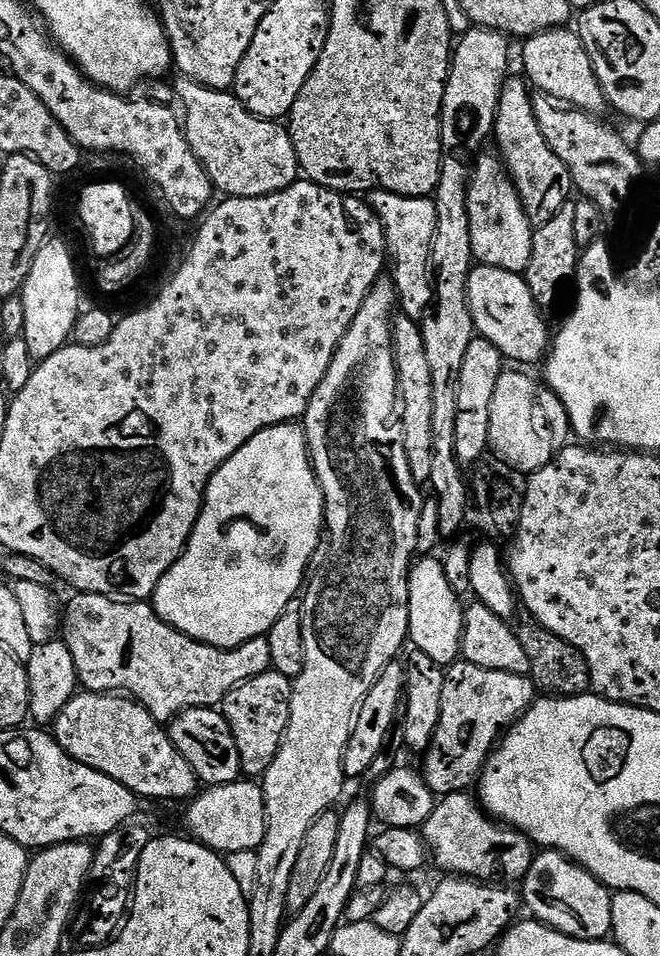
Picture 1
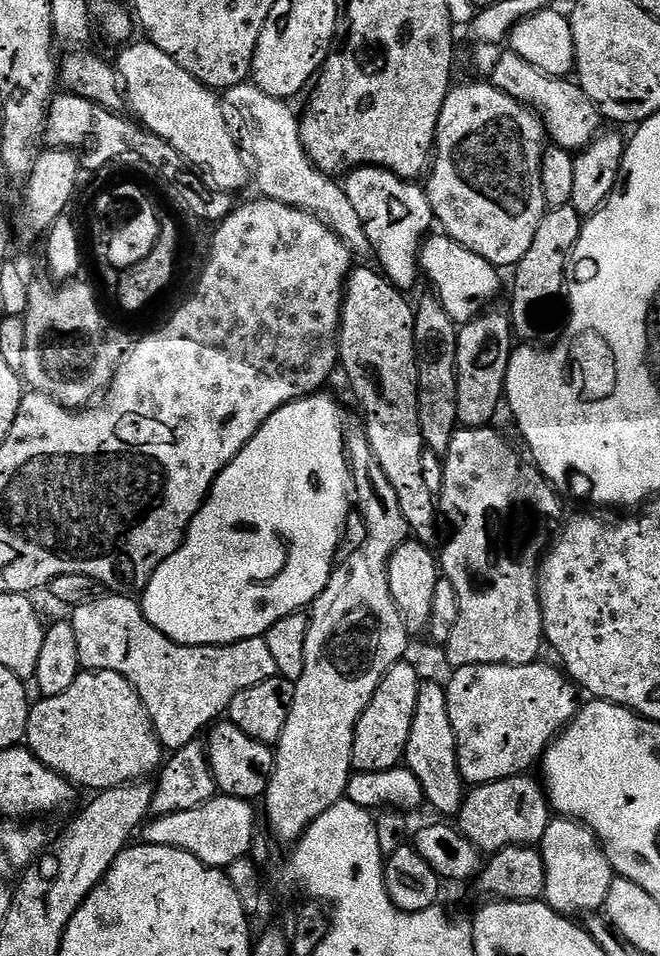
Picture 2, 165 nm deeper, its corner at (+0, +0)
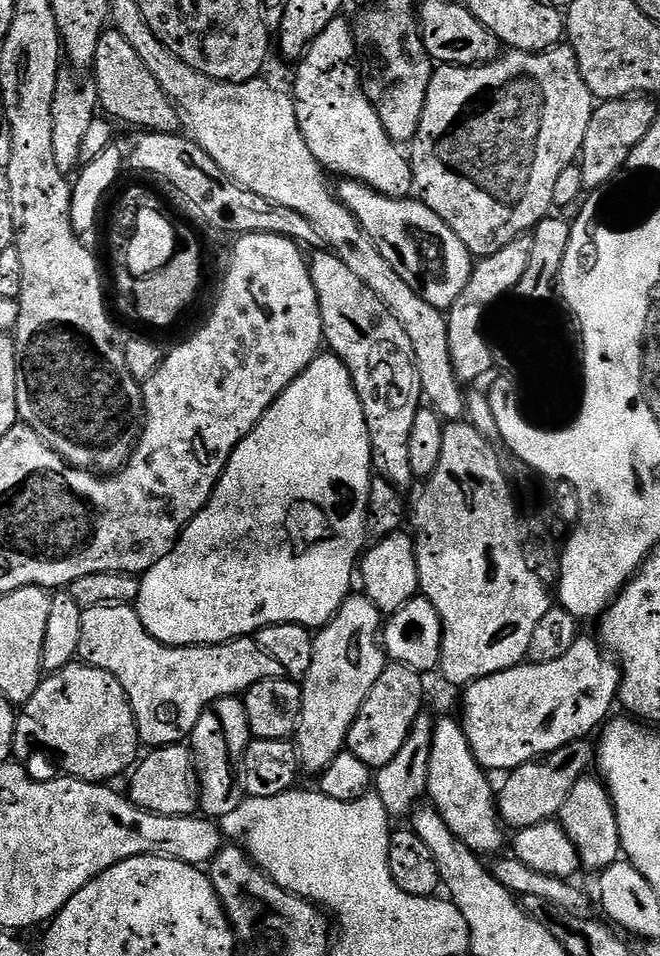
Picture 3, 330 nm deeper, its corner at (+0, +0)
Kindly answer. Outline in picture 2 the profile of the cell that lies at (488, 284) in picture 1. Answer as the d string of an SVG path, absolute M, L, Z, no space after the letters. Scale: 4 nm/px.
M436 235L425 239L420 249L420 270L426 280L436 287L435 295L446 314L450 314L455 324L463 326L481 315L491 305L488 303L499 294L501 273L486 262L486 258L478 258L478 254L466 250L466 246L454 242L449 236Z

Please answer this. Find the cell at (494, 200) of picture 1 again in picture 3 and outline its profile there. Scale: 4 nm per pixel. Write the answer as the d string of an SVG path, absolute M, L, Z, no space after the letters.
M557 46L546 52L505 51L488 64L478 64L475 68L460 68L456 64L445 64L437 67L432 74L430 90L426 94L426 106L422 110L422 122L418 122L418 134L410 142L410 163L412 165L412 190L415 199L422 201L458 238L462 238L462 246L479 258L498 254L502 246L510 246L510 242L519 240L521 236L531 233L536 223L553 211L554 186L562 170L573 167L577 163L582 150L582 138L586 138L586 126L590 126L594 97L586 86L580 73L578 58L571 47Z

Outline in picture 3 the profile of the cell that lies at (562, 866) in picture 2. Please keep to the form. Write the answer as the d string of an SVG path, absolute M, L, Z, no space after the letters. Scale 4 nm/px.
M592 774L578 778L578 782L574 782L574 790L570 790L570 798L566 798L562 806L558 819L566 834L570 834L570 842L574 842L580 855L581 865L585 869L603 870L621 859L618 818L612 795L608 793L608 786L603 780Z

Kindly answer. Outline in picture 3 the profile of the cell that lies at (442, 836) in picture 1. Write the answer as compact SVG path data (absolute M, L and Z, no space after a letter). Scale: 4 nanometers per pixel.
M585 738L570 742L556 752L551 752L549 756L513 768L505 779L509 780L498 788L498 811L501 821L509 829L519 830L559 817L566 798L570 798L570 790L574 790L574 782L586 775L591 769L588 767L593 767L593 764L594 744L591 739Z

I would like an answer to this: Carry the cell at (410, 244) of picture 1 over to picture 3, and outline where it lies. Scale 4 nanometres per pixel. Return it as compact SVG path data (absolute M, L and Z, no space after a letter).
M337 18L330 22L330 26L326 26L326 30L322 30L322 34L318 34L318 38L314 38L314 42L308 47L302 59L295 65L296 68L296 85L290 88L290 95L294 102L294 110L298 118L298 130L302 130L302 138L306 138L306 146L310 146L310 154L314 154L314 158L320 163L325 173L336 175L336 178L345 180L357 180L359 184L365 184L367 188L372 188L380 196L394 196L397 198L408 198L413 195L412 190L412 165L409 157L402 153L401 145L395 140L391 140L386 134L386 130L382 126L382 118L378 118L378 114L374 110L374 106L366 98L364 93L364 85L360 79L360 66L358 63L358 45L356 42L356 34L351 23L347 24L344 18Z

